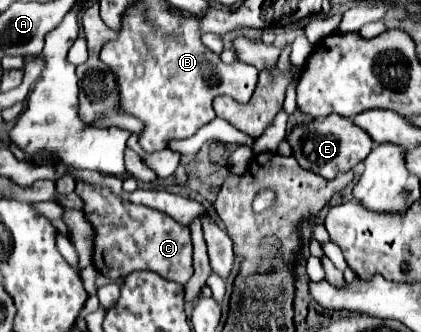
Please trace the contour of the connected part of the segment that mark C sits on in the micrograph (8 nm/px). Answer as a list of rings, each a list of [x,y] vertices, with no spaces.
[[[77,182],[75,192],[85,200],[85,220],[95,232],[93,266],[97,272],[115,280],[135,270],[151,270],[177,284],[185,284],[193,276],[193,244],[187,226],[177,224],[159,210],[129,204],[105,186]]]

